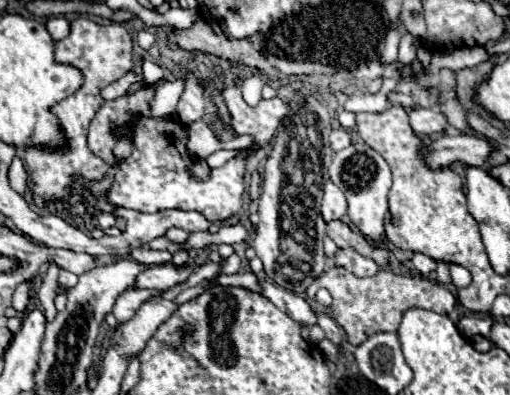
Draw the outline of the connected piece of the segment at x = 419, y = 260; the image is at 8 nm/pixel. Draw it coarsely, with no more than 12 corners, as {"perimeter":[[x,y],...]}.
{"perimeter":[[415,253],[411,263],[423,277],[437,269],[437,261]]}

